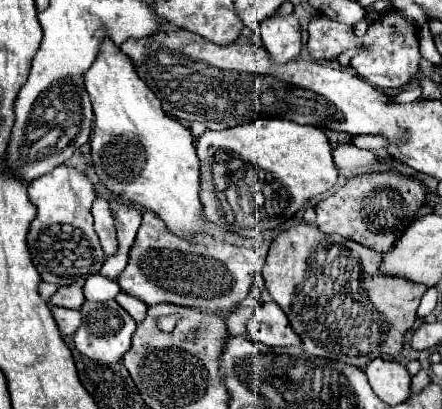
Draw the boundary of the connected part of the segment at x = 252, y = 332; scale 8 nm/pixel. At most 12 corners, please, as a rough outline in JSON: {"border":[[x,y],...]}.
{"border":[[275,302],[257,308],[249,336],[265,346],[301,346]]}

